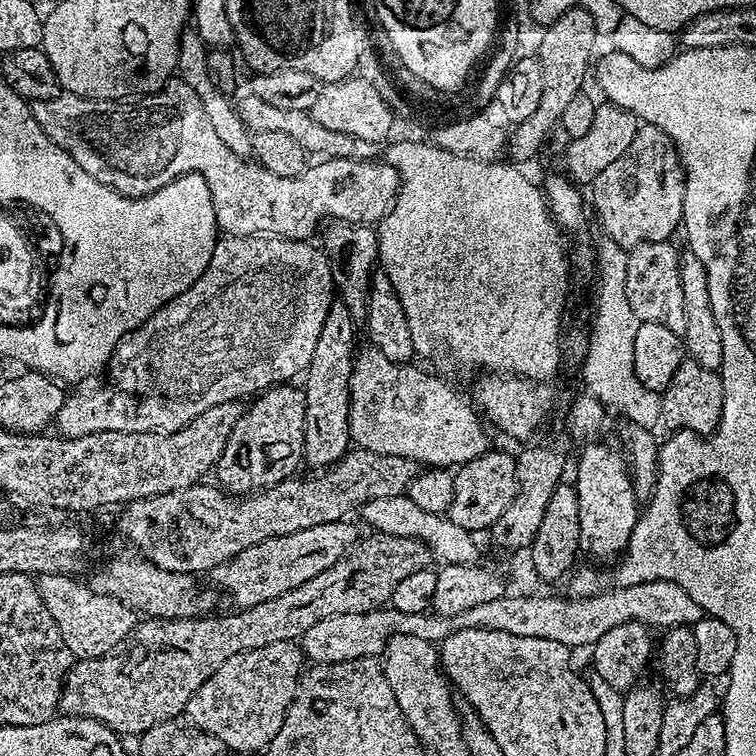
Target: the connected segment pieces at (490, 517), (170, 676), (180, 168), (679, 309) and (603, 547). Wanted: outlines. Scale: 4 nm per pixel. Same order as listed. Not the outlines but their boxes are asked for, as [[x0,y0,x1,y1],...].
[[446,450,518,534],[59,531,430,738],[30,82,400,242],[626,240,686,330],[574,442,641,562]]

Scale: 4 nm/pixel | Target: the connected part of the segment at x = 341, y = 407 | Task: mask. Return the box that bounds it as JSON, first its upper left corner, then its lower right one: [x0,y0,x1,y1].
[302,303,358,470]

